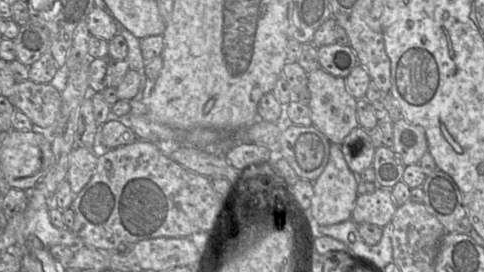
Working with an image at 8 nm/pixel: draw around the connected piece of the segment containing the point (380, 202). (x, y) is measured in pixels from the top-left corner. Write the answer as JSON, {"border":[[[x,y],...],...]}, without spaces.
{"border":[[[377,187],[370,194],[358,195],[351,219],[357,224],[371,223],[383,228],[391,223],[397,208],[391,188]]]}

